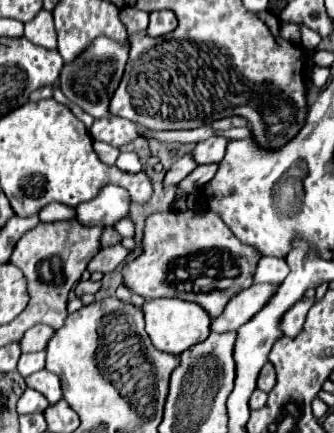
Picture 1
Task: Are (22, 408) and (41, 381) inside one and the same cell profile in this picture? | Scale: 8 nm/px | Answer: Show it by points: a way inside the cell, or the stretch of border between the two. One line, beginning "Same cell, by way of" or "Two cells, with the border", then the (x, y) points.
Two cells, with the border (27, 388), (36, 390), (37, 392), (43, 394), (43, 396), (45, 396), (45, 398), (49, 401), (50, 405)

